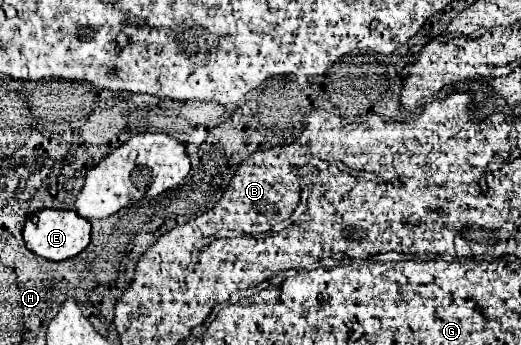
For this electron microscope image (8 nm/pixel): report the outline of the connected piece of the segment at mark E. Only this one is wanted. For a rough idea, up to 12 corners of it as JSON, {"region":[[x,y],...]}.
{"region":[[42,209],[26,221],[26,247],[62,261],[90,243],[76,211]]}

